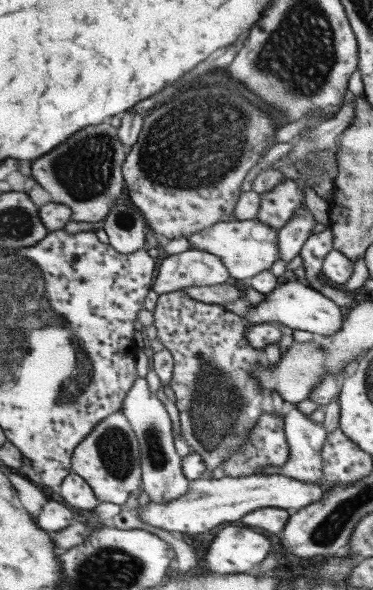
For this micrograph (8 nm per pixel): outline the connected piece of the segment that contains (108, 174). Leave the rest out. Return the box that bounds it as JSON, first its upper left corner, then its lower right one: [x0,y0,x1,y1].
[32,123,128,223]

